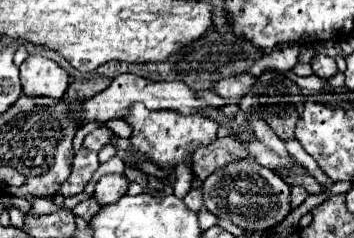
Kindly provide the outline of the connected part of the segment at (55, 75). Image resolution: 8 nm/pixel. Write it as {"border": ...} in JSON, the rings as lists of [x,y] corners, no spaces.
{"border":[[[30,54],[22,66],[22,90],[26,96],[52,96],[62,98],[66,94],[70,76],[54,60],[42,54]]]}

